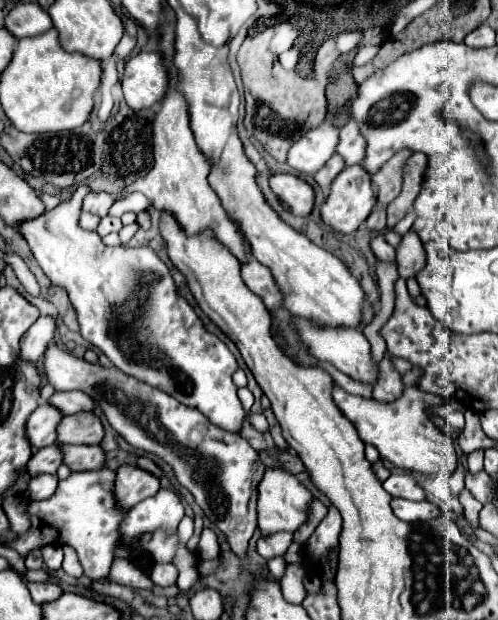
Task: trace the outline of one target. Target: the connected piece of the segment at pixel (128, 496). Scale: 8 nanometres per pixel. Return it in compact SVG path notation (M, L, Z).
M121 465L117 469L115 497L117 503L125 509L155 495L159 489L161 489L159 479L153 473L141 469L139 465Z

